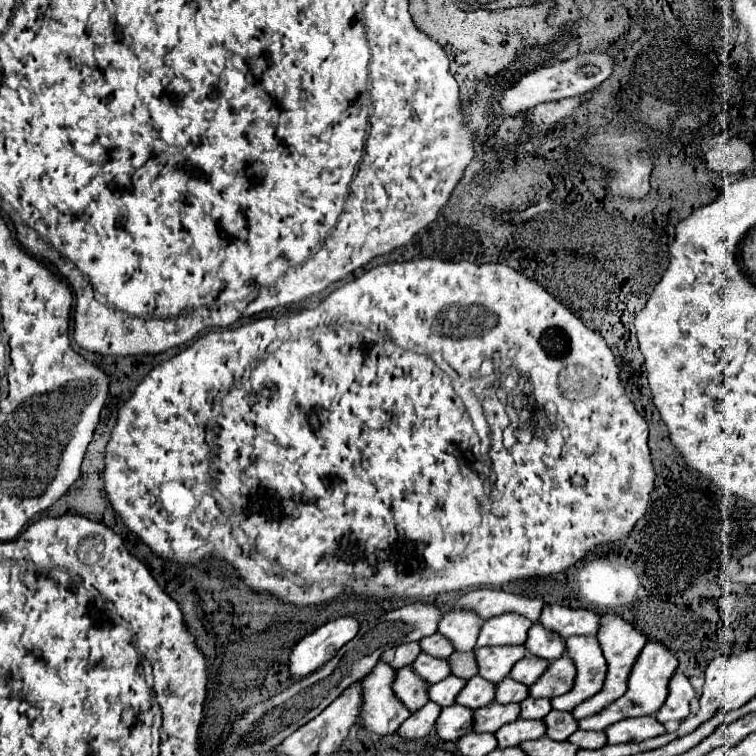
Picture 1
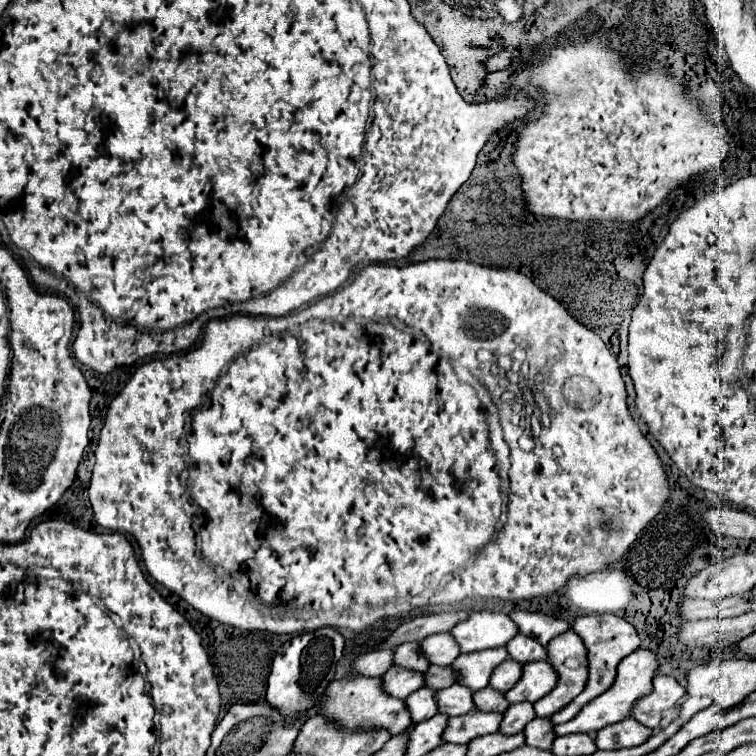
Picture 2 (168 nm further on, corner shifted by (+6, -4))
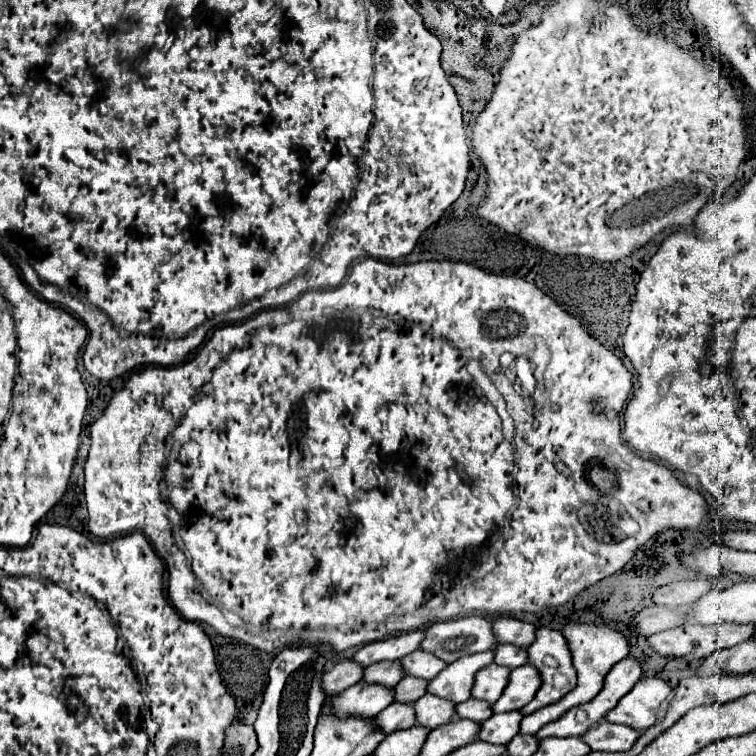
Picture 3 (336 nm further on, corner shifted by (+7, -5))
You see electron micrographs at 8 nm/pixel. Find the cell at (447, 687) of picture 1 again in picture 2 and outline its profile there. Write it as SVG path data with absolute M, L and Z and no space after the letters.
M419 688L409 698L405 698L405 708L409 710L411 722L423 722L437 714L435 692L429 688Z

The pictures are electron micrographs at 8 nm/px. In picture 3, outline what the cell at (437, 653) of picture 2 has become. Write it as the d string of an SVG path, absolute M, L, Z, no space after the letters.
M418 649L414 653L410 653L408 657L402 659L404 671L406 675L414 675L414 677L426 677L428 681L434 679L444 667L446 663L438 657L434 657L434 653L428 653L424 649Z

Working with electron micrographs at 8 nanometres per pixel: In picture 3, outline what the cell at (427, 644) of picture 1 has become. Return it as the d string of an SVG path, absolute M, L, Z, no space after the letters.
M380 661L364 671L364 681L382 683L386 687L394 687L402 677L406 677L402 661Z

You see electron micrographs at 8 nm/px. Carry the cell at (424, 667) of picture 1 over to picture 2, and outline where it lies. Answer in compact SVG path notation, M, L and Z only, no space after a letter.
M391 666L385 676L381 676L381 688L389 696L395 696L399 700L405 700L411 692L419 690L423 686L423 674Z

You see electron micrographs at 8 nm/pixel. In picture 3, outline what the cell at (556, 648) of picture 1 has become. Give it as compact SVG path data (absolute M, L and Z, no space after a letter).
M508 643L498 645L494 663L506 665L506 667L512 667L512 669L516 669L520 665L526 665L528 663L528 649L516 647L516 645L508 645Z

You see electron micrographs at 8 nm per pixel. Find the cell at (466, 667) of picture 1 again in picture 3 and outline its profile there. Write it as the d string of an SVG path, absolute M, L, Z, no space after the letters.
M404 677L396 687L394 687L394 691L396 691L396 701L410 701L410 703L414 703L416 699L420 699L424 693L426 693L426 689L428 689L428 681L426 679L422 679L422 677Z

